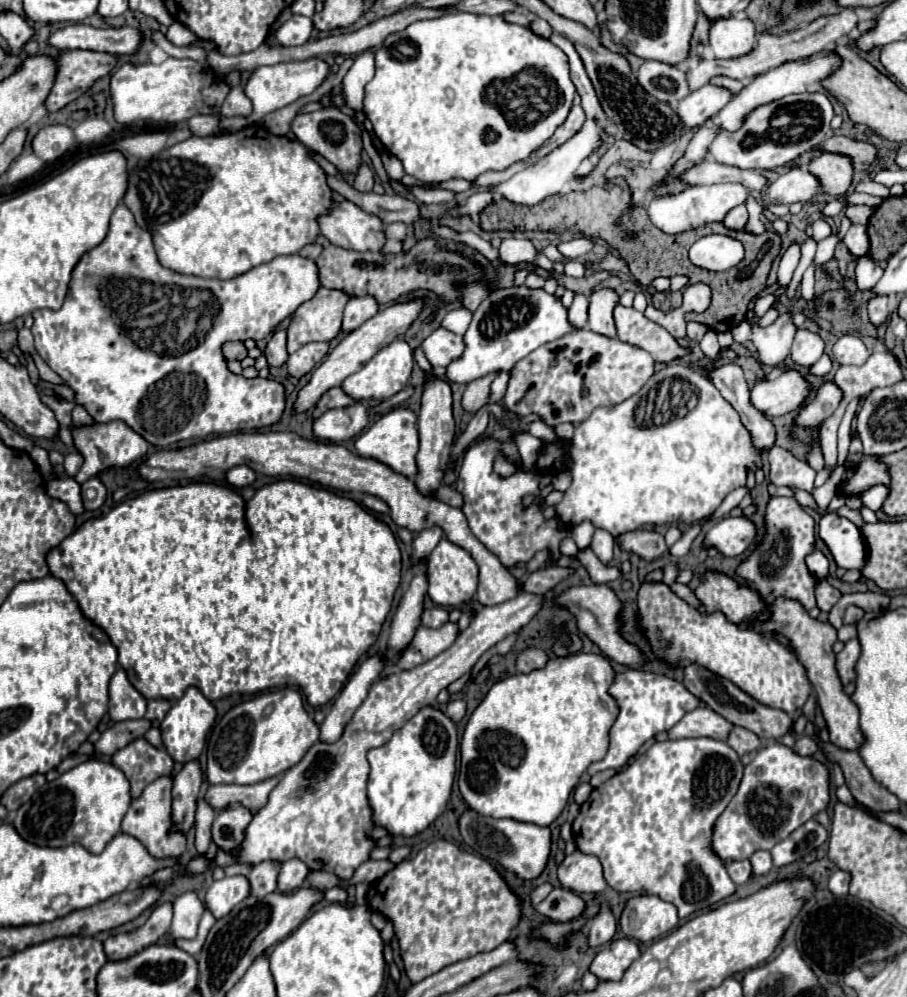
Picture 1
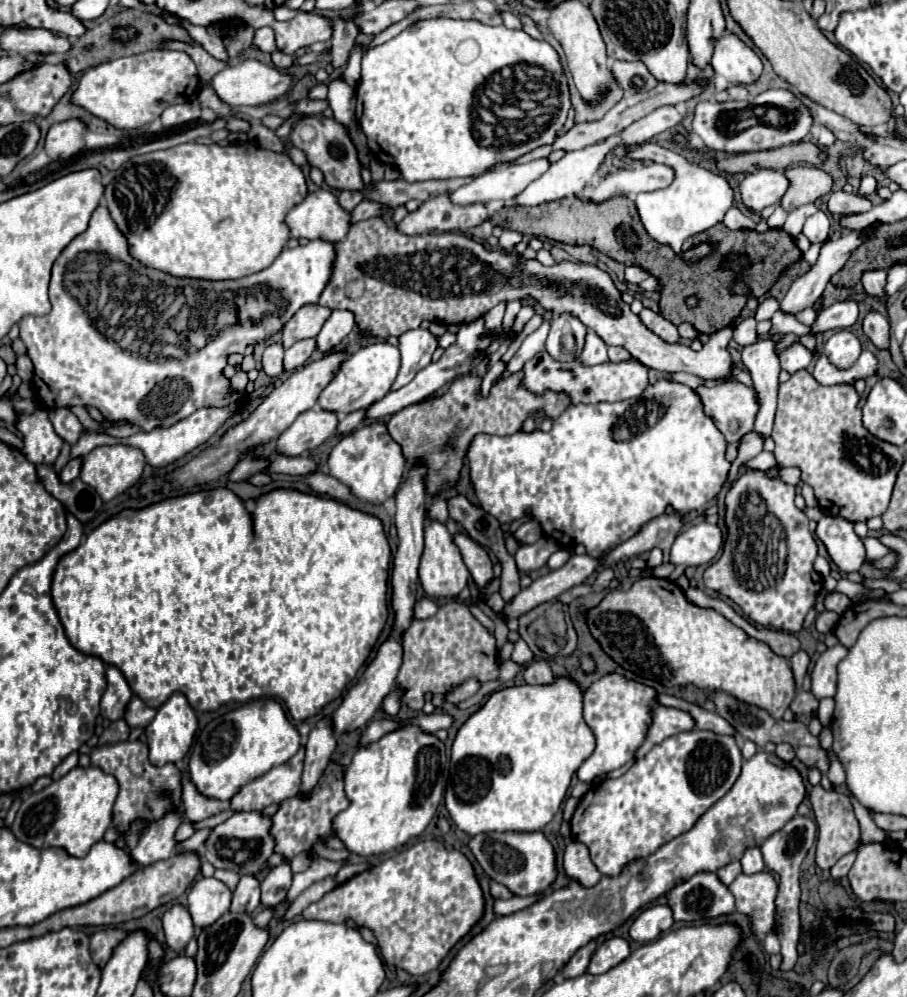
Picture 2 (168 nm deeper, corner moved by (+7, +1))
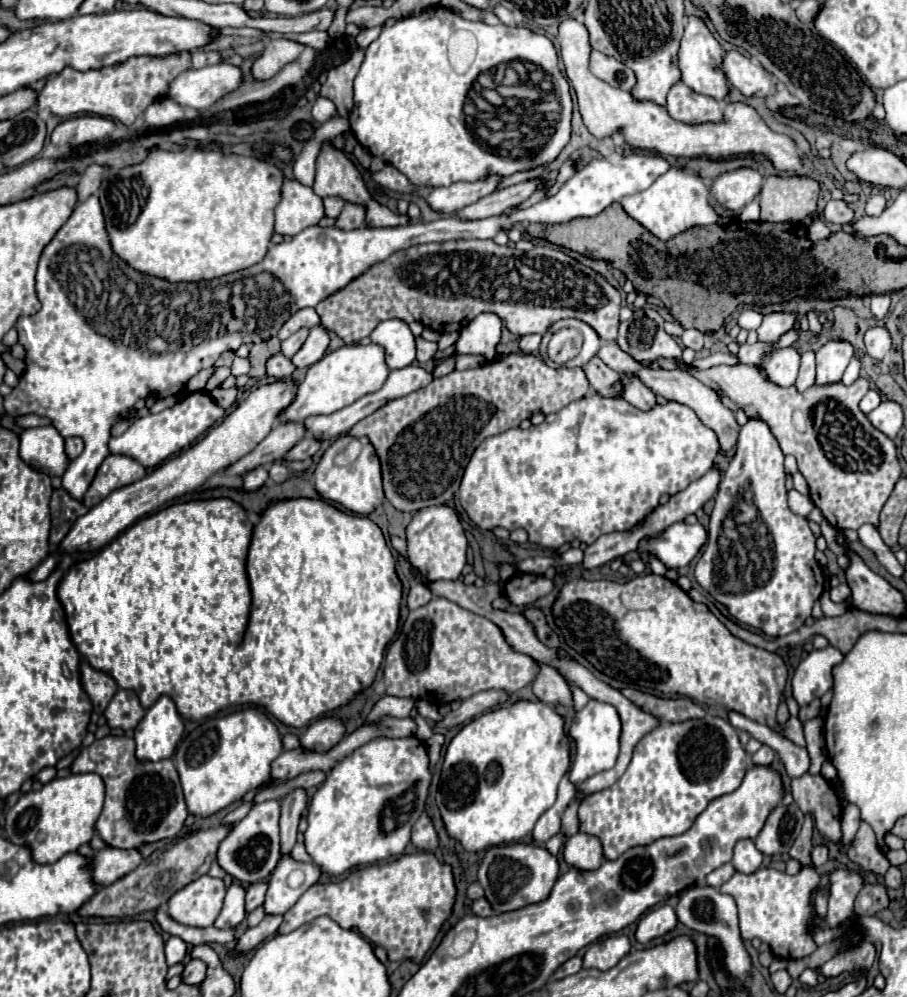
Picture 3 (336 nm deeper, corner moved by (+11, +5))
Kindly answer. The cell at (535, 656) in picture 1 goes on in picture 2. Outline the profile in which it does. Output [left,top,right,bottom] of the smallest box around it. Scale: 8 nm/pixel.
[524,661,554,685]

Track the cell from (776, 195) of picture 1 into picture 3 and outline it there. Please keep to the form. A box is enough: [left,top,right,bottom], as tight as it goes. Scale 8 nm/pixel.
[712,167,764,211]

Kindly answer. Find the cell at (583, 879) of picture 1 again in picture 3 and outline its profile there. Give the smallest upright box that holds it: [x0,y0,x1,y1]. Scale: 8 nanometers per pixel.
[564,833,604,871]

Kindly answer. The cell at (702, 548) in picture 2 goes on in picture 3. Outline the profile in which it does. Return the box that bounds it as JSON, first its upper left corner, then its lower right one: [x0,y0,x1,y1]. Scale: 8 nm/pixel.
[638,523,708,569]

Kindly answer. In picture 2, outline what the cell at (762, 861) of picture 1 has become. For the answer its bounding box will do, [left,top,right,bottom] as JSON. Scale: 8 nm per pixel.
[740,847,766,875]

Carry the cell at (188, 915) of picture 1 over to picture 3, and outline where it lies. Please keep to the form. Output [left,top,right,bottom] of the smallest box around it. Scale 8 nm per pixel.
[166,937,188,965]

